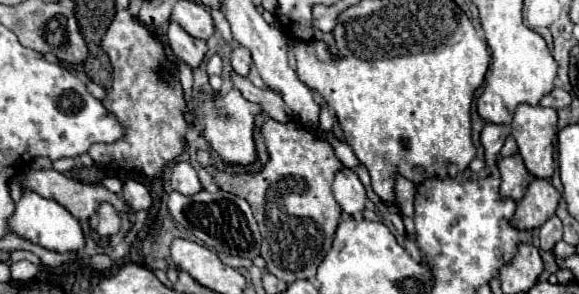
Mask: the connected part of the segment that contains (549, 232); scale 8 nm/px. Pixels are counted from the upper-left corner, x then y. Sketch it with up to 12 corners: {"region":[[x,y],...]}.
{"region":[[552,216],[540,228],[540,250],[562,240],[562,222]]}

